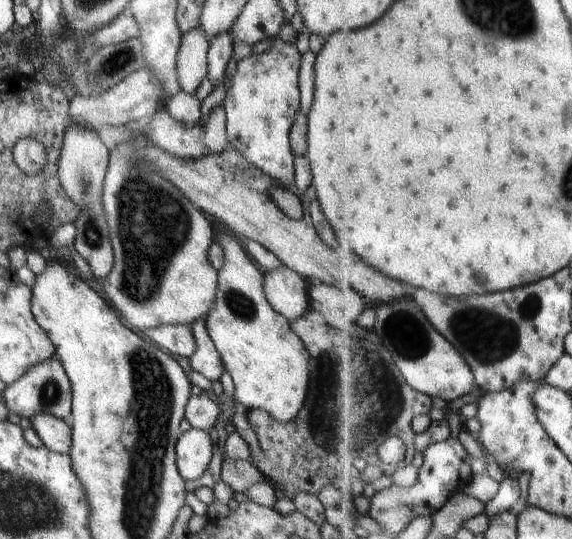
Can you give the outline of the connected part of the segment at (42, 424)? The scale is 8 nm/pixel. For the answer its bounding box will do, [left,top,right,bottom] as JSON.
[30,411,72,455]

